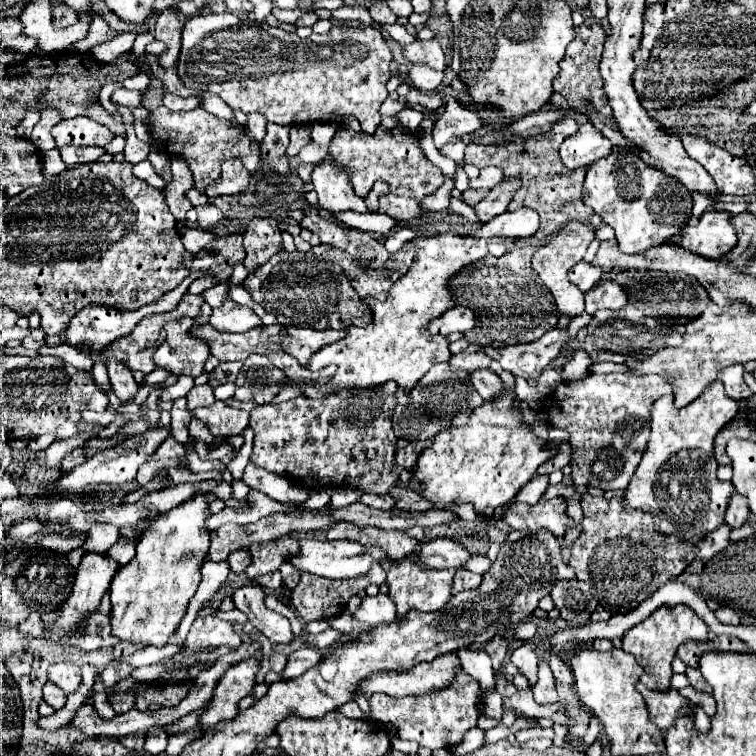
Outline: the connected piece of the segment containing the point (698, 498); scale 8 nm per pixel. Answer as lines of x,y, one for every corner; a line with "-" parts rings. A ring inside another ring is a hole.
721,382
711,384
699,400
693,400
685,408
673,406
673,396
663,396
651,406
651,438
643,450
643,458
623,492
621,504
643,512
649,512
655,522
655,530
671,536
707,538
721,524
725,524
727,500
735,492
731,482
723,482
715,476
717,460
713,452
713,438
717,432
733,420
739,406
723,390

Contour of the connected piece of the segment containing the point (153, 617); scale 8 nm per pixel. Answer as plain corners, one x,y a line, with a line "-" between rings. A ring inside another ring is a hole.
195,496
167,514
161,514
151,530
143,532
137,542
135,558
119,568
111,582
111,636
143,646
161,648
169,644
201,582
199,566
209,548
209,532
205,530
207,516
207,498

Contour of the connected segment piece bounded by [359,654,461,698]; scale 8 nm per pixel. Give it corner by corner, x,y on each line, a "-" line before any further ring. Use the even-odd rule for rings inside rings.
457,654
439,656
433,662
417,664
405,672
377,672
369,680
359,686
367,698
375,692
383,692
389,696
431,696
439,688
447,688
451,680
455,680
455,672
461,668
461,660

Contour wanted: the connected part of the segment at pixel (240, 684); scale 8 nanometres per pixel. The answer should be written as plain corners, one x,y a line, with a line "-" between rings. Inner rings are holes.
249,658
235,666
231,666
219,680
213,690
211,700
205,706
205,712
199,716
199,726
203,730
215,726
223,718
231,720
239,714
237,704
241,698
249,696
255,686
255,672
259,668
259,660

